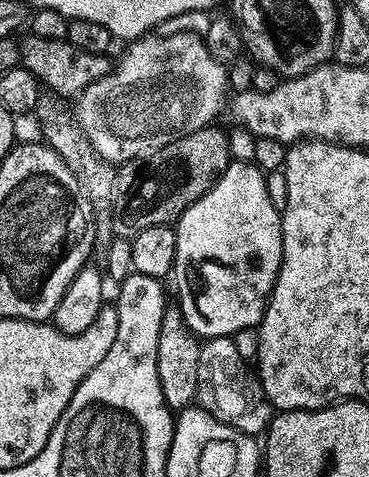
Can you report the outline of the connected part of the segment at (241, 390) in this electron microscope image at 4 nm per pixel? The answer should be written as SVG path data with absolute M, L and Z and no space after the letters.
M212 336L201 344L201 366L198 369L199 392L197 404L204 412L236 428L247 436L258 437L266 433L273 409L259 381L256 369L241 356L234 339L229 336Z

